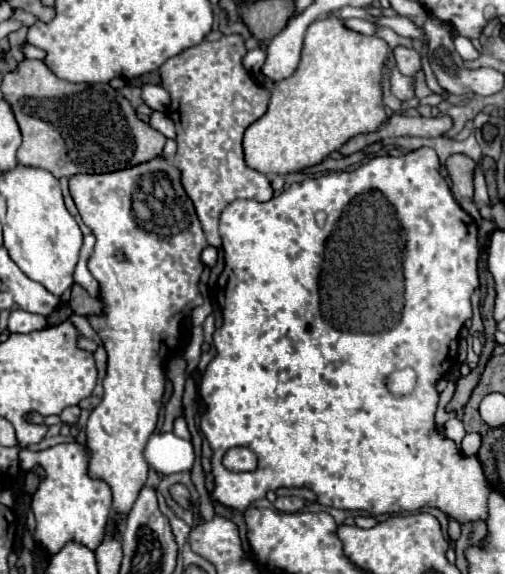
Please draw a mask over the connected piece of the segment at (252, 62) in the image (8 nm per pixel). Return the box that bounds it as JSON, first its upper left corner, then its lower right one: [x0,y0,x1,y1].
[243,48,267,74]

